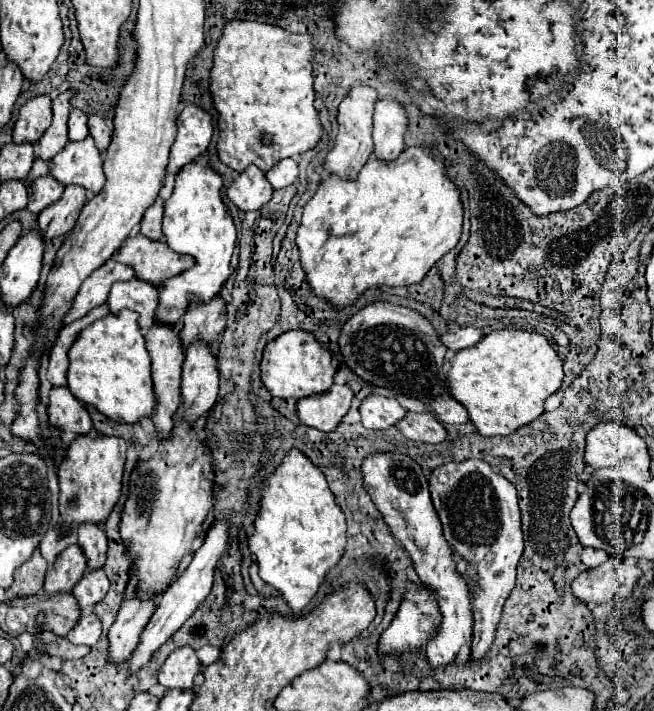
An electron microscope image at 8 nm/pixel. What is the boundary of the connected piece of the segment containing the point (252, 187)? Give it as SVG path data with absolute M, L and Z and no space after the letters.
M256 165L242 171L236 181L228 187L228 199L242 211L254 211L264 207L272 199L272 185L268 183L264 171Z

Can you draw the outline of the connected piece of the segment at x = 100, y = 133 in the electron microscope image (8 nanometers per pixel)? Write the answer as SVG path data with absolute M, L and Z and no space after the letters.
M90 115L88 127L90 127L90 135L96 139L96 147L100 147L100 151L106 151L106 147L110 145L110 135L112 135L110 121L104 119L102 115Z

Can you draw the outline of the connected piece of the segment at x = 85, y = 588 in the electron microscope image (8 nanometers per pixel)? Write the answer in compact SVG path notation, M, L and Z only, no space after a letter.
M104 569L86 571L82 575L82 579L76 583L76 587L72 589L72 593L78 599L80 609L94 607L108 593L108 577L106 577Z

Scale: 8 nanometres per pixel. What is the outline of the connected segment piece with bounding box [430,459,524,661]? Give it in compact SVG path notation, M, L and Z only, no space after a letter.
M468 459L460 463L450 461L436 467L430 475L430 493L434 509L444 525L448 545L454 549L454 553L476 563L476 571L480 575L480 595L474 599L474 635L470 659L486 659L496 637L502 607L514 589L516 565L524 551L518 491L486 461Z

